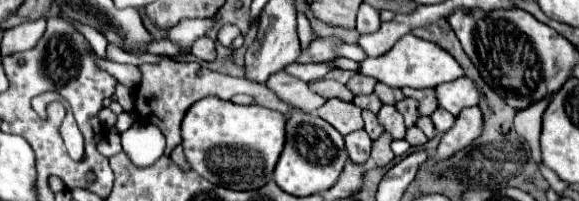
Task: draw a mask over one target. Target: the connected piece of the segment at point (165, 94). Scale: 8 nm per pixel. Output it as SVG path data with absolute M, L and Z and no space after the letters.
M163 59L159 65L141 65L139 69L143 73L143 81L137 89L135 111L141 115L141 119L157 125L163 131L163 135L167 137L165 155L171 155L171 151L181 143L181 121L183 121L187 109L199 99L219 97L223 101L229 101L233 95L245 93L245 95L253 97L253 101L261 107L269 107L269 109L281 111L285 115L289 115L291 109L293 109L289 103L281 101L267 85L251 83L243 77L229 77L229 75L223 75L223 73L217 73L217 71L209 71L207 67L203 67L197 61L175 63L175 61Z

